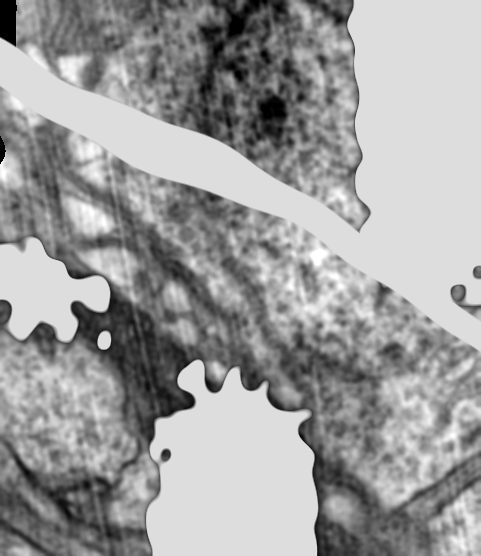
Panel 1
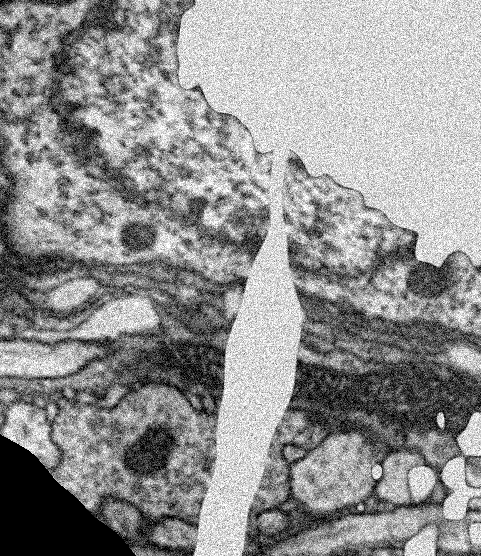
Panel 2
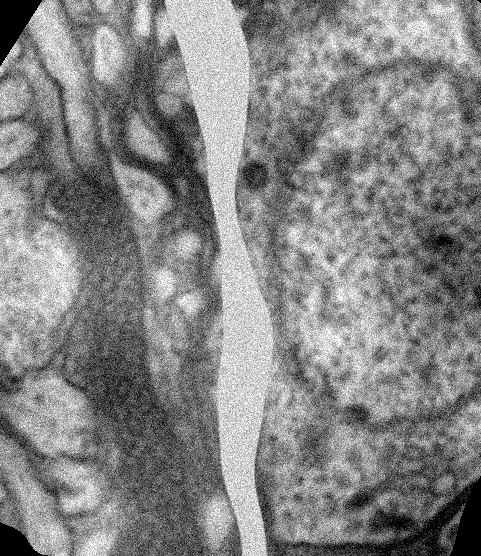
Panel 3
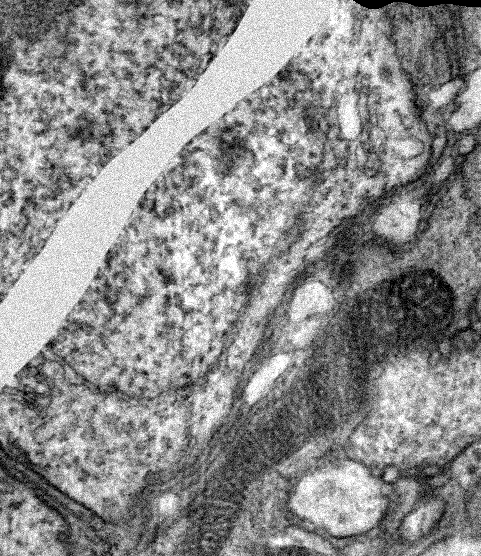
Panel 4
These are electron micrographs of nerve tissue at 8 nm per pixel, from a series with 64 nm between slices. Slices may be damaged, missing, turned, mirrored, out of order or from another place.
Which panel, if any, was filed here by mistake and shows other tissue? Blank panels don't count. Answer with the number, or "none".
none

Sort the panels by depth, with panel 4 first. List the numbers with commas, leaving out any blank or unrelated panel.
4, 1, 3, 2

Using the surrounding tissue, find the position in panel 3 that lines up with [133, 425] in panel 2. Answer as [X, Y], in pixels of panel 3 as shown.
[36, 245]

